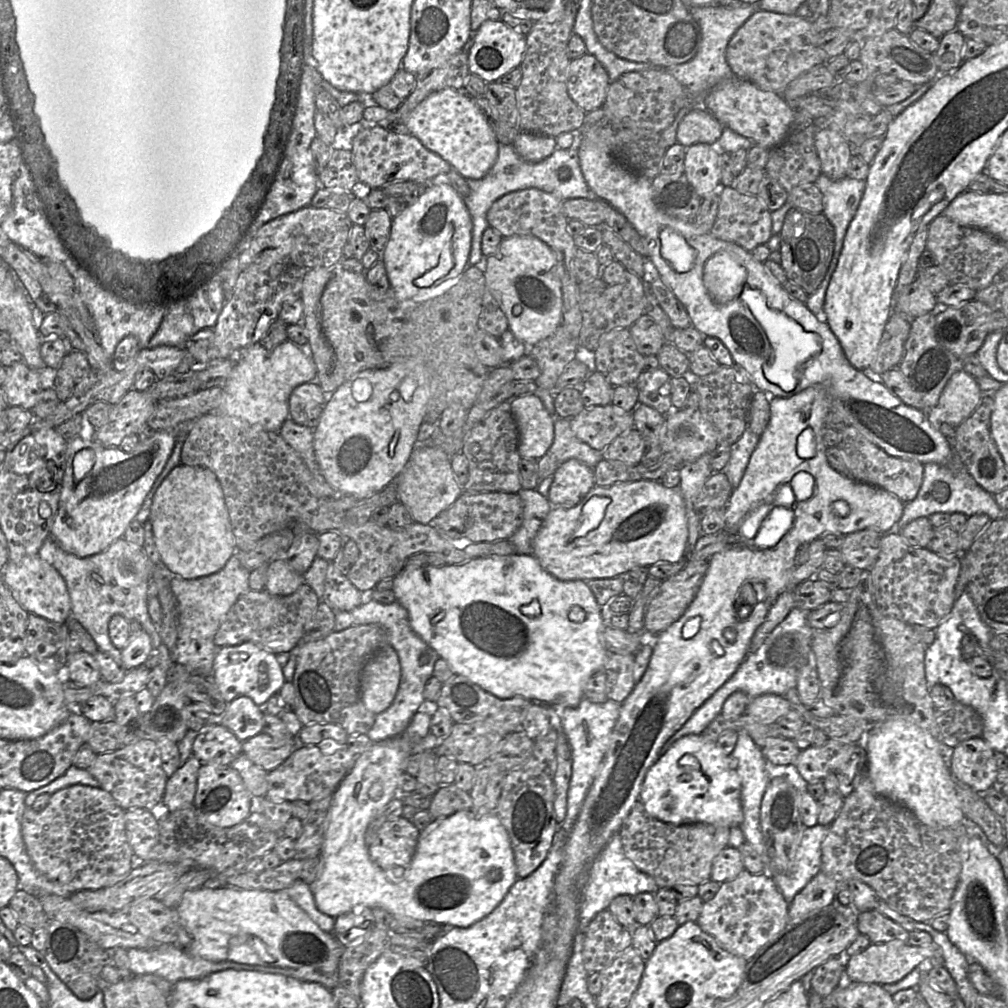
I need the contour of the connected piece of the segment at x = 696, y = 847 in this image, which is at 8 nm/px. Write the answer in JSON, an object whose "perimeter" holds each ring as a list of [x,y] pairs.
{"perimeter":[[[638,799],[619,831],[625,856],[642,872],[651,876],[659,888],[677,882],[699,885],[711,879],[713,862],[728,846],[730,828],[717,824],[674,825],[651,816]]]}

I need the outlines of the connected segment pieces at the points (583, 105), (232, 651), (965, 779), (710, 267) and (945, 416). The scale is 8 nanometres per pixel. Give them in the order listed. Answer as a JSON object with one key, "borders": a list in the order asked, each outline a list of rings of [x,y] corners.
{"borders":[[[[585,53],[570,61],[567,90],[572,100],[586,113],[603,106],[610,80],[595,56]]],[[[252,642],[219,648],[214,659],[213,678],[221,696],[227,703],[240,696],[247,696],[262,710],[267,700],[279,692],[286,681],[275,654]]],[[[971,738],[950,750],[949,769],[954,779],[984,793],[996,784],[994,751],[982,738]]],[[[726,251],[708,259],[704,283],[710,296],[718,303],[727,303],[740,296],[747,280],[745,267]]],[[[962,368],[945,385],[936,406],[941,410],[941,422],[956,428],[977,408],[983,392],[976,378]]]]}

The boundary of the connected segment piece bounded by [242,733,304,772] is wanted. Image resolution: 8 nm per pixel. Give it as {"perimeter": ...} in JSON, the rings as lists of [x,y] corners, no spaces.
{"perimeter":[[[260,733],[243,742],[242,754],[255,765],[269,772],[279,767],[296,749],[302,746],[304,745],[302,745],[298,735],[291,739],[275,739],[266,733]]]}

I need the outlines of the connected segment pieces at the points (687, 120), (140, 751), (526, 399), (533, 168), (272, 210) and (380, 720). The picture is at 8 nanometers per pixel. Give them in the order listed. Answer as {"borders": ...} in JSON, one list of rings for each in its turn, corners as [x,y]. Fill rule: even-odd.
{"borders":[[[[697,106],[680,122],[677,142],[686,148],[698,143],[716,145],[724,127],[705,107]]],[[[140,739],[113,752],[99,754],[87,770],[125,811],[143,808],[160,813],[163,810],[162,800],[168,777],[155,739]]],[[[535,393],[514,397],[510,404],[518,426],[521,458],[539,460],[553,443],[554,417]]],[[[579,133],[575,135],[575,140],[569,149],[561,149],[557,146],[557,149],[549,157],[541,162],[531,163],[521,158],[512,145],[499,143],[496,162],[487,175],[481,179],[466,179],[470,193],[463,199],[472,220],[472,240],[469,257],[462,272],[465,273],[481,260],[483,256],[481,251],[482,236],[489,226],[486,218],[487,212],[491,205],[503,195],[517,190],[537,188],[551,193],[563,201],[573,198],[595,198],[581,170],[578,147]]],[[[304,67],[305,69],[300,84],[296,115],[287,143],[285,157],[266,200],[247,235],[247,237],[250,238],[253,238],[256,232],[269,221],[310,206],[312,198],[320,187],[310,148],[313,139],[317,136],[314,126],[316,94],[319,91],[327,91],[336,100],[340,107],[351,102],[362,103],[364,109],[367,107],[378,106],[372,98],[372,94],[340,91],[325,81],[316,67]]],[[[371,600],[353,610],[336,612],[334,630],[342,631],[352,626],[373,623],[381,624],[386,629],[389,644],[398,655],[401,669],[400,684],[392,704],[385,711],[376,715],[374,725],[367,733],[370,740],[375,743],[399,736],[408,727],[411,719],[424,701],[425,684],[433,676],[434,665],[440,656],[413,631],[409,614],[399,602],[382,604]],[[424,652],[428,653],[430,659],[425,665],[421,665],[420,656]]]]}

